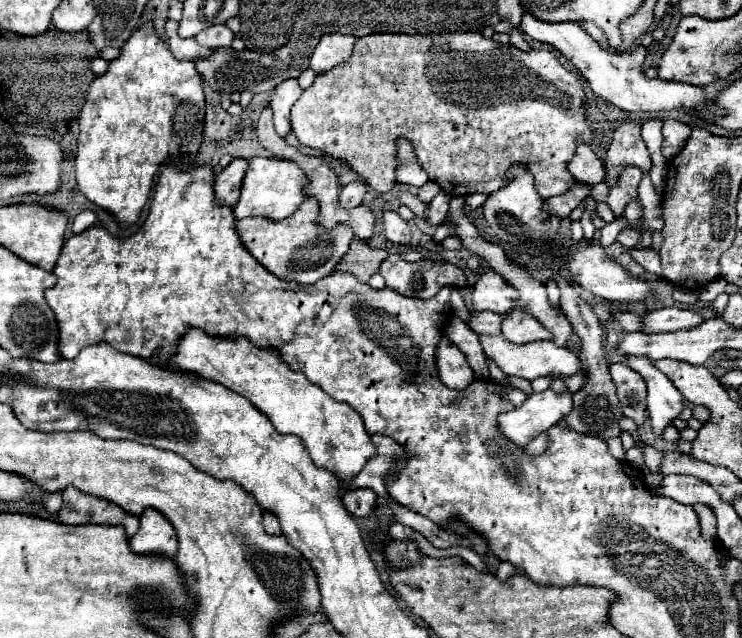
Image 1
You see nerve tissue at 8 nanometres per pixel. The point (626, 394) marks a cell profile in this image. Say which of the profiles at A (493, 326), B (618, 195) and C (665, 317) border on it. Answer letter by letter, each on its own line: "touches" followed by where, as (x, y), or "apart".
A: apart
B: apart
C: apart

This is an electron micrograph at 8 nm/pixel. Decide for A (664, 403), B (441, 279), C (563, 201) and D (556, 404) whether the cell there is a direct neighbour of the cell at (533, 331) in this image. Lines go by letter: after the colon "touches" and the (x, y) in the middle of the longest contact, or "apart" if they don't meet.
A: apart
B: apart
C: apart
D: apart

